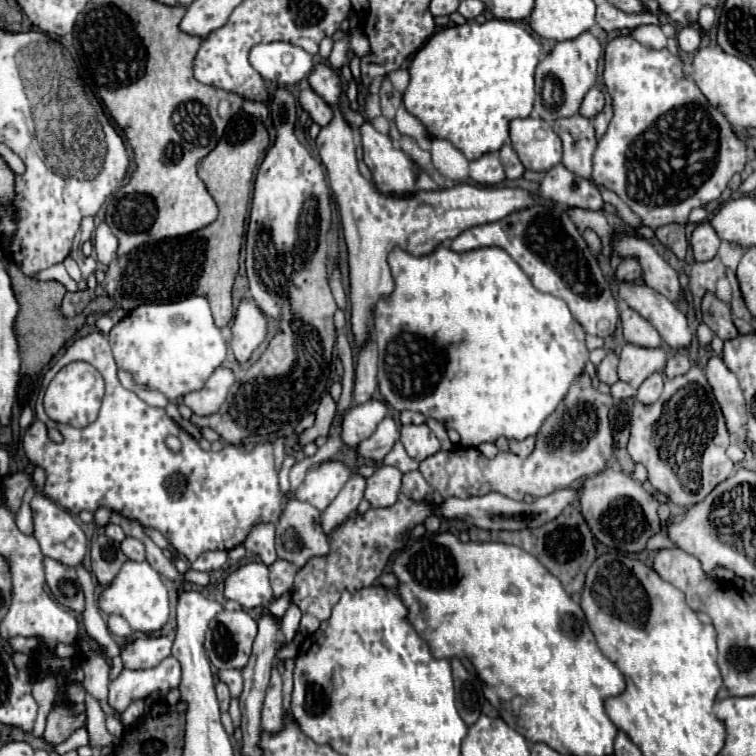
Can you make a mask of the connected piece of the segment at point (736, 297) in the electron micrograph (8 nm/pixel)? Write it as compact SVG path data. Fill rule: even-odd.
M727 269L727 279L729 279L729 281L731 281L731 285L733 285L733 301L731 301L731 311L733 311L733 315L751 323L751 321L753 321L753 315L751 315L751 313L749 313L749 309L745 307L745 301L743 301L741 291L739 291L739 283L737 283L735 273L733 273L731 269Z

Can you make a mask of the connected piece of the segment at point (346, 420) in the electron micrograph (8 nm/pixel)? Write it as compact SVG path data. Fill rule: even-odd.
M371 399L367 403L363 403L363 405L355 405L343 417L341 439L347 445L357 447L361 441L369 439L375 433L379 421L385 415L387 415L387 403L383 399Z

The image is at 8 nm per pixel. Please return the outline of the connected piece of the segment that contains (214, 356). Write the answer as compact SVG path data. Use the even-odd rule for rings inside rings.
M205 297L135 307L111 329L109 343L117 367L129 371L139 383L161 391L169 401L201 389L227 357L227 343L213 323Z

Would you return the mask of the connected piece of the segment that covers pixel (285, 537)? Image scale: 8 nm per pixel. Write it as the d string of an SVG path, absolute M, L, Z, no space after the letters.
M291 499L287 503L287 507L283 509L283 515L277 523L277 555L297 567L303 567L309 559L317 557L317 555L327 555L329 553L329 543L327 543L327 535L319 523L321 511L315 509L309 503Z

